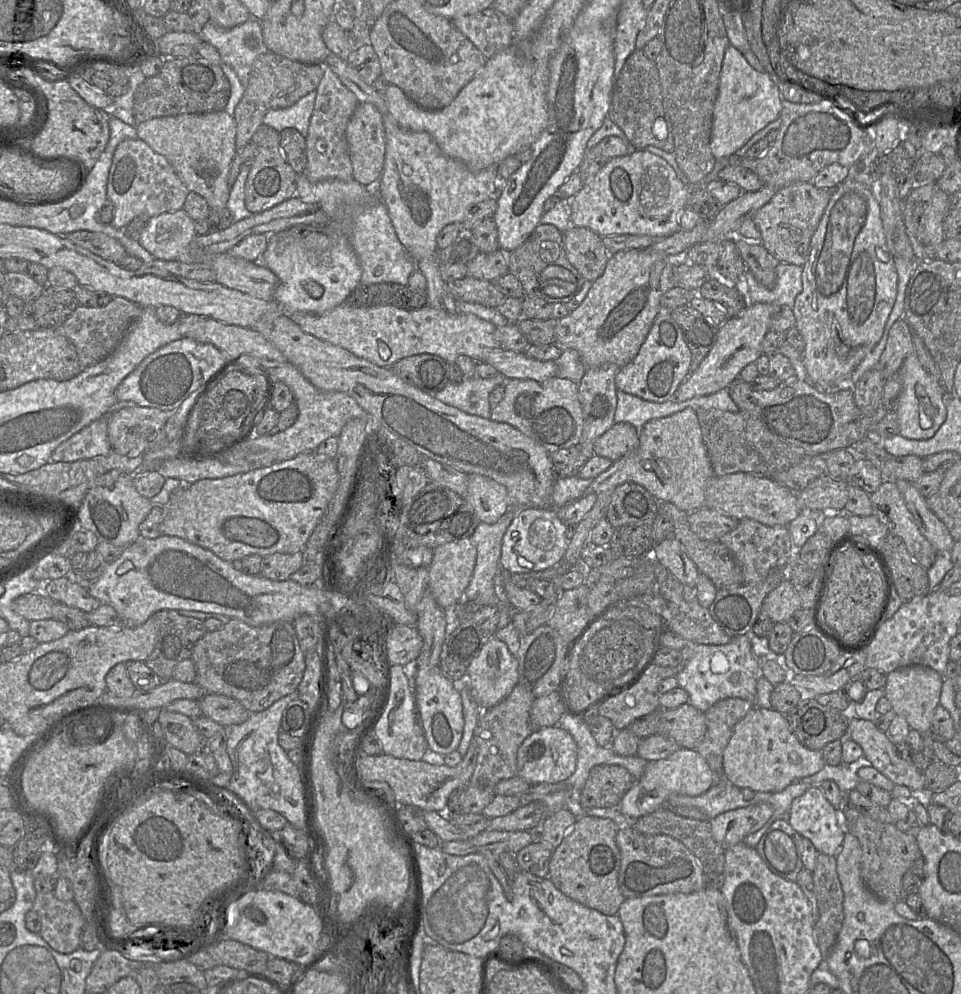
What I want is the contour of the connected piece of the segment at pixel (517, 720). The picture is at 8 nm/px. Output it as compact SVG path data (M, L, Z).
M518 683L503 701L483 709L473 733L473 740L477 744L477 760L473 774L463 790L461 813L482 813L495 795L495 785L517 775L517 751L531 733L530 711L535 699L526 686Z

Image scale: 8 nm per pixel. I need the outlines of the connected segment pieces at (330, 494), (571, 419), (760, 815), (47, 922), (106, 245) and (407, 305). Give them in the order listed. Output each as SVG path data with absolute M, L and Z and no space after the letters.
M314 452L299 454L290 460L246 473L202 479L186 485L183 493L170 497L164 506L164 520L160 531L162 535L179 537L208 549L232 564L253 554L265 557L275 553L302 552L335 496L340 478L336 459L322 457Z
M558 377L543 381L505 378L503 398L491 409L490 419L515 427L549 453L578 445L584 421L578 385Z
M751 804L724 812L711 820L712 834L723 848L729 848L760 830L771 818L773 809L768 804Z
M54 892L37 894L31 910L34 910L41 920L39 935L53 950L60 954L70 954L79 948L80 934L86 920L74 900L58 900Z
M75 231L66 238L75 245L116 264L128 256L124 246L116 238L102 232Z
M381 283L357 286L345 300L357 308L392 305L405 310L416 310L427 305L425 292L415 292L407 285Z

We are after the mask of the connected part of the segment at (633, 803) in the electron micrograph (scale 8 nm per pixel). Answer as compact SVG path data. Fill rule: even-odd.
M680 748L668 758L649 761L643 775L635 779L618 804L620 812L634 821L662 807L672 795L699 796L713 784L713 772L695 749Z

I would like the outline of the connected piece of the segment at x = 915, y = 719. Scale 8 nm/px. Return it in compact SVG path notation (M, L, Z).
M912 665L887 674L884 691L895 714L903 717L911 729L922 734L932 729L932 720L940 702L942 684L943 676L937 671L923 665Z

